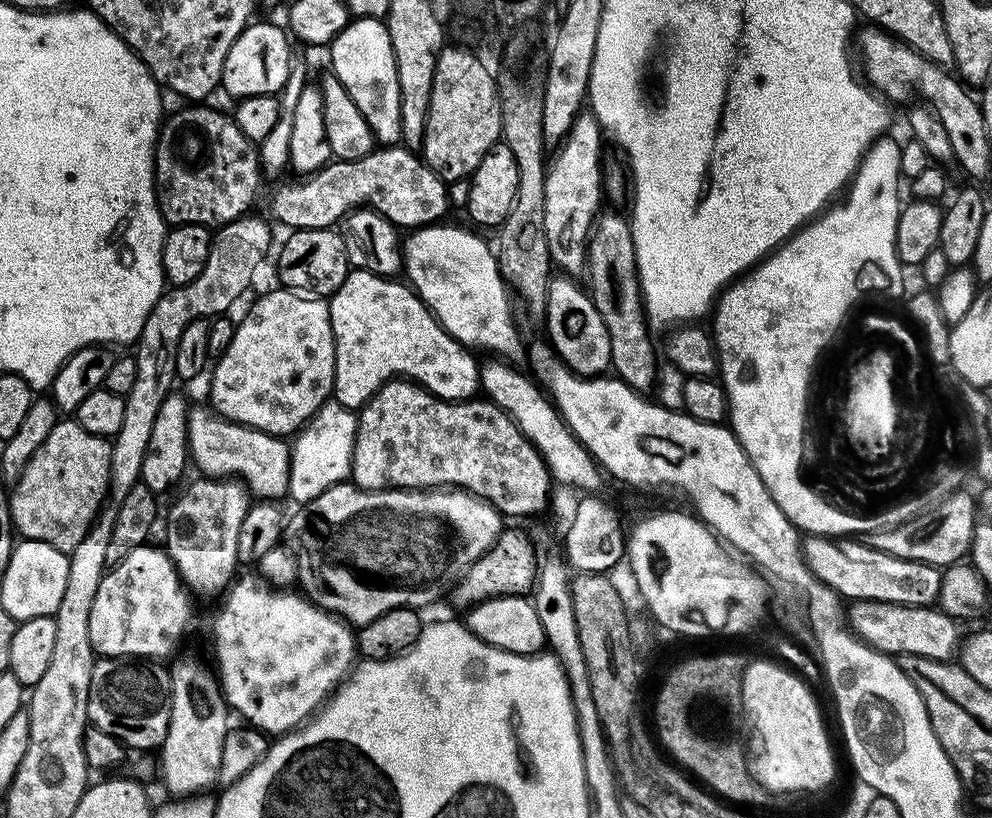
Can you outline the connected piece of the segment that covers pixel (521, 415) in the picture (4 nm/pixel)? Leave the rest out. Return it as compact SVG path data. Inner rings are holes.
M503 359L489 360L492 361L480 368L480 388L483 395L507 412L508 417L522 430L524 437L538 449L541 458L548 464L553 481L560 483L561 480L572 488L596 490L600 484L600 476L602 477L601 469L579 438L568 429L564 419L556 411L555 404L546 395L545 389L531 375L523 376L518 369L511 368Z

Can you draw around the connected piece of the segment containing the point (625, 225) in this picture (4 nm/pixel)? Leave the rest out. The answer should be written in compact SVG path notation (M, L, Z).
M601 211L593 223L592 234L588 238L587 276L587 291L591 295L598 314L602 314L602 322L606 322L606 330L610 334L611 371L637 392L647 393L649 391L647 388L656 380L656 348L652 345L651 334L653 333L644 315L644 302L640 294L640 275L636 269L636 247L632 241L632 225L616 212Z

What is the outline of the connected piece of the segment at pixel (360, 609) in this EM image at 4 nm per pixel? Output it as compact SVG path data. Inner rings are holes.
M345 482L330 486L325 492L318 494L318 498L299 505L295 510L297 512L293 516L289 515L286 520L286 544L297 560L295 583L298 585L299 591L307 596L312 603L334 616L339 616L341 620L352 626L363 626L374 622L374 618L386 614L386 610L394 610L395 608L424 610L427 604L434 603L443 592L444 595L451 593L452 589L456 587L456 581L468 573L470 566L474 566L474 562L478 562L478 558L482 558L482 554L486 554L492 549L494 542L506 528L499 508L495 508L473 492L465 492L462 488L451 486L427 490L423 488L383 488L375 492L360 488L354 483Z

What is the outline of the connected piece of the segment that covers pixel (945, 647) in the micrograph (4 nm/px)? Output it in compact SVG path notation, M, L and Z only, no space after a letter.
M868 600L853 601L849 607L849 612L848 609L846 612L849 629L864 643L885 655L917 655L947 661L959 647L957 621L937 607L904 606Z

